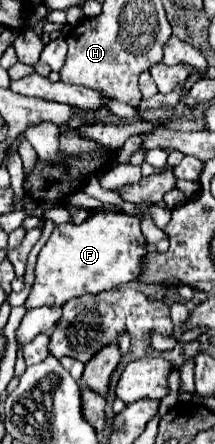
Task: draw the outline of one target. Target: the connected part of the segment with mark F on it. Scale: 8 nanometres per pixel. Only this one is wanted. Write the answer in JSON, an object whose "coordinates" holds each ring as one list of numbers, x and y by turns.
{"coordinates":[[93,212,93,216,89,216,81,224,61,223,53,230,47,244,41,248,35,268,33,290,25,306,27,310,37,306,63,306,71,298,83,294,99,294,103,290,117,288,139,276,139,260,143,254,145,254,145,238,141,234,141,220,125,212]]}

